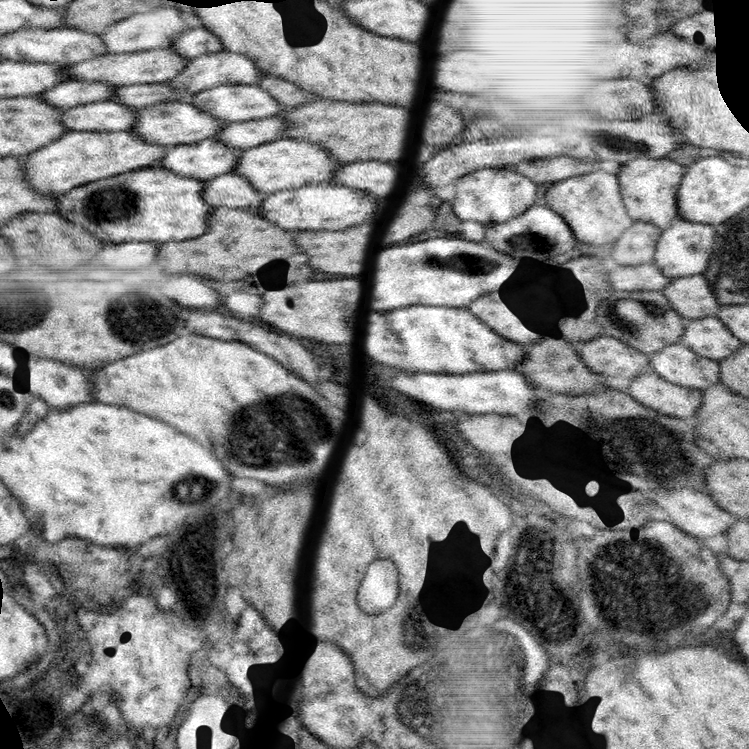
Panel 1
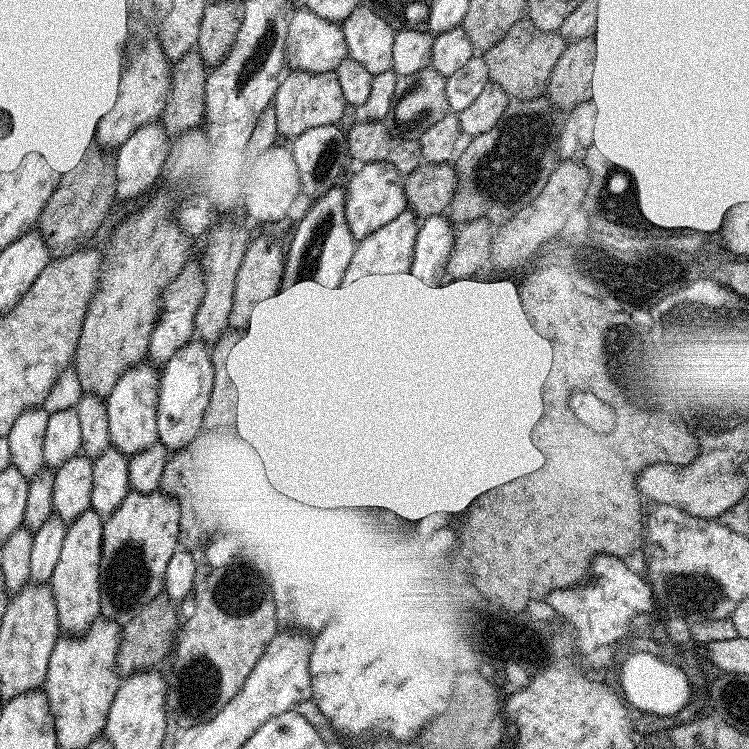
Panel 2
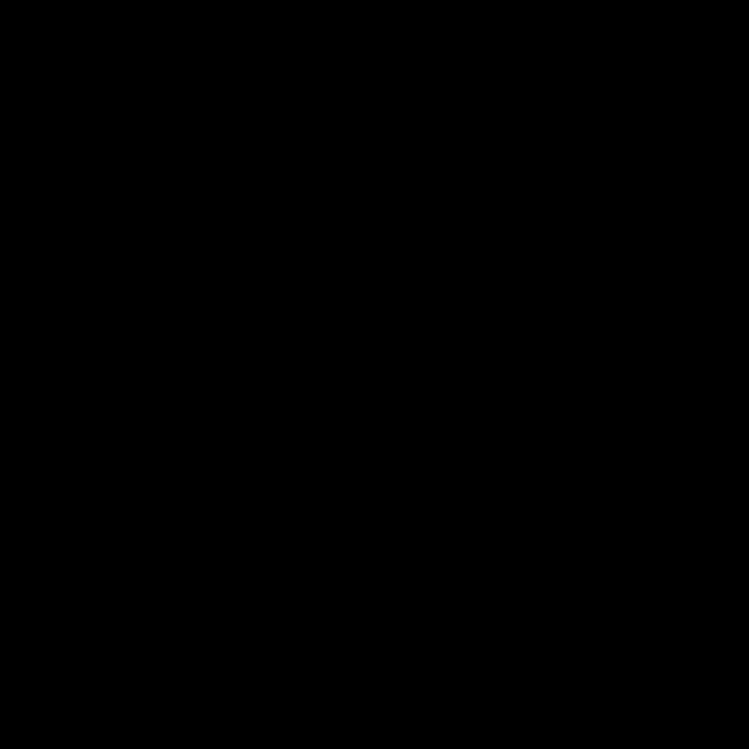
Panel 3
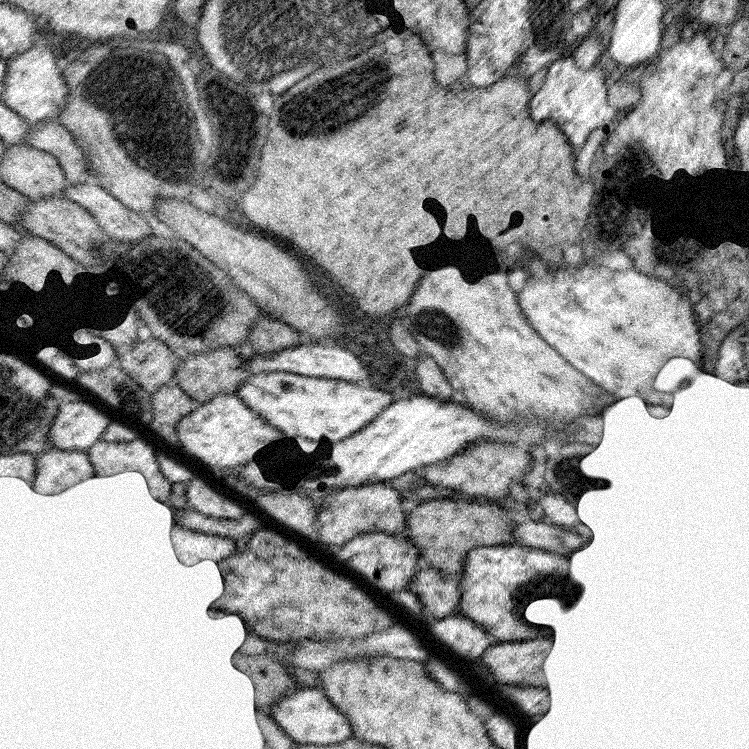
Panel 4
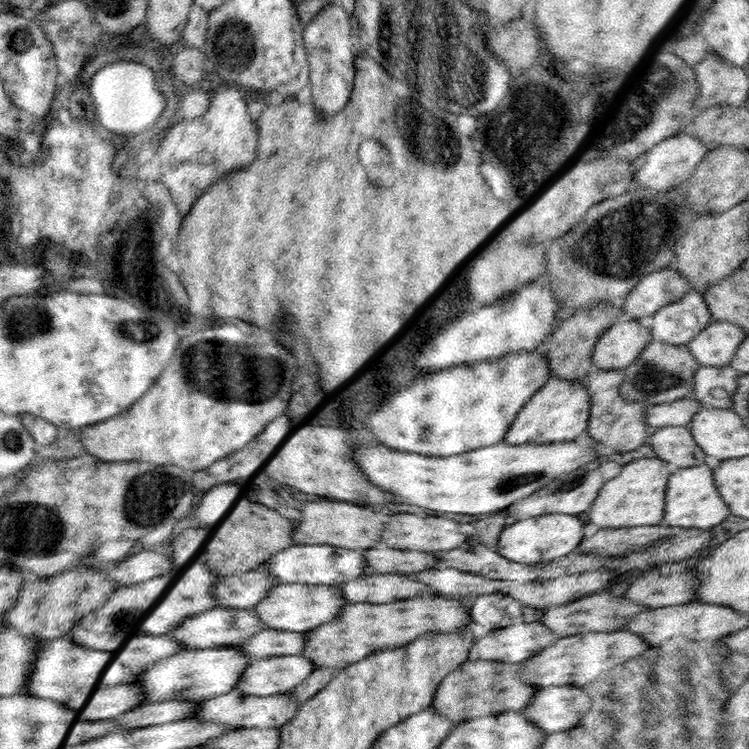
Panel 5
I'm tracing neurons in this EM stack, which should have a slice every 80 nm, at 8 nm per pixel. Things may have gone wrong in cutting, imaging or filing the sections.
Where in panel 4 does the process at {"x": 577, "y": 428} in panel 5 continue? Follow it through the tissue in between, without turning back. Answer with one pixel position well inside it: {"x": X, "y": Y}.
{"x": 224, "y": 432}

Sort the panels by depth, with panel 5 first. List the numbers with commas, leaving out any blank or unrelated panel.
5, 1, 2, 4

